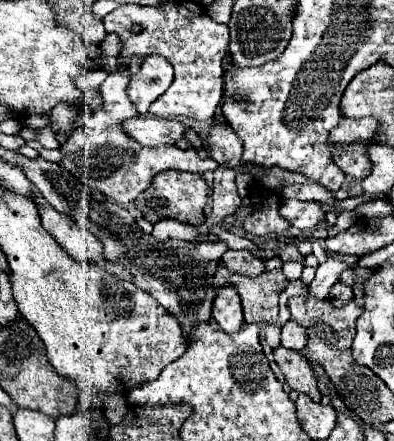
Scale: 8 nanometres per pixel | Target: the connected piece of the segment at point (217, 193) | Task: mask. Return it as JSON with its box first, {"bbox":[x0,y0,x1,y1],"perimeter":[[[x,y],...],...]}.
{"bbox":[196,168,240,236],"perimeter":[[[216,168],[214,172],[214,206],[210,216],[206,216],[206,222],[196,226],[196,230],[202,236],[212,234],[212,226],[222,226],[222,220],[236,212],[240,206],[240,196],[236,192],[234,184],[234,172],[228,168]]]}

